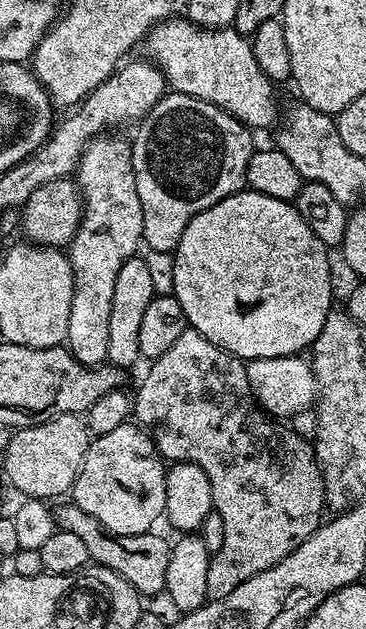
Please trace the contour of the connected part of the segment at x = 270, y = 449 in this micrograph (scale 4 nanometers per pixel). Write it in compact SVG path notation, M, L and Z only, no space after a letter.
M186 327L172 346L149 365L142 385L132 396L132 416L147 429L154 440L158 455L171 461L192 462L208 474L212 482L214 511L224 518L224 546L213 552L208 566L208 597L228 598L240 582L256 578L264 570L276 566L296 546L300 546L323 523L322 511L327 511L326 487L314 457L311 441L298 436L288 426L275 422L258 407L248 386L248 374L243 361L220 346L208 342L204 334Z

